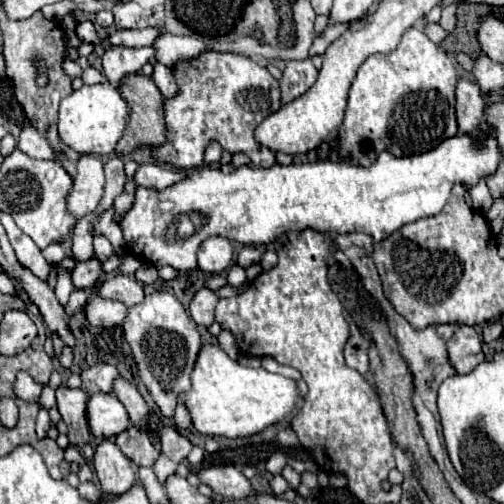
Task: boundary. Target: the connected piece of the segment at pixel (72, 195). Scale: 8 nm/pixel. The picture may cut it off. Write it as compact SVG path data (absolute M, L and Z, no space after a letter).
M81 155L73 187L67 195L67 211L75 217L75 221L81 221L97 209L103 197L103 185L103 163L95 155Z

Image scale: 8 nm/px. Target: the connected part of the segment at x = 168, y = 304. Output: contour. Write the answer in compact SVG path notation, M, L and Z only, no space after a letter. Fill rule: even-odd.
M155 291L147 295L139 305L129 307L121 327L135 355L143 385L157 403L161 415L171 419L177 407L177 393L189 389L189 375L201 349L197 325L169 291Z

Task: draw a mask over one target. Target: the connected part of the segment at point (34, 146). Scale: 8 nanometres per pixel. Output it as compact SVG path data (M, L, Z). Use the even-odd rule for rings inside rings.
M27 125L21 131L19 149L23 153L27 153L29 157L35 157L35 159L55 159L53 147L49 145L49 141L35 127L31 127L31 125Z

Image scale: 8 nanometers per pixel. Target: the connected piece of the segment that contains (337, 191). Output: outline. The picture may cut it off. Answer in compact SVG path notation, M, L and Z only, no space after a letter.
M457 135L445 139L433 151L413 157L393 157L385 151L371 167L345 161L313 161L287 167L275 163L271 169L239 167L227 175L203 167L161 191L137 187L135 201L119 227L131 255L157 269L171 265L177 271L195 269L201 241L213 235L241 245L267 245L283 233L311 227L337 235L363 231L379 243L403 225L439 213L453 183L461 181L471 187L481 177L491 175L497 163L499 145L495 137L479 145L469 135Z

